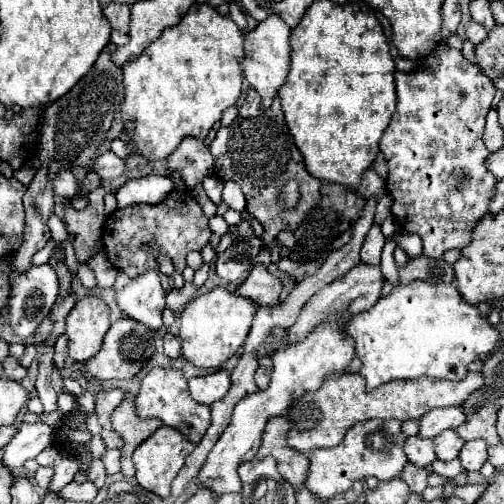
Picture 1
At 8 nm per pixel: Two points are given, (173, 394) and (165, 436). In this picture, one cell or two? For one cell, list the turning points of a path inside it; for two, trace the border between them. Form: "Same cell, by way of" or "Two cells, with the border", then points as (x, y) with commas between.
Two cells, with the border (161, 424), (177, 429), (178, 431), (180, 431), (180, 433), (182, 433), (182, 435), (185, 435), (190, 441), (192, 441), (192, 443), (196, 444)

